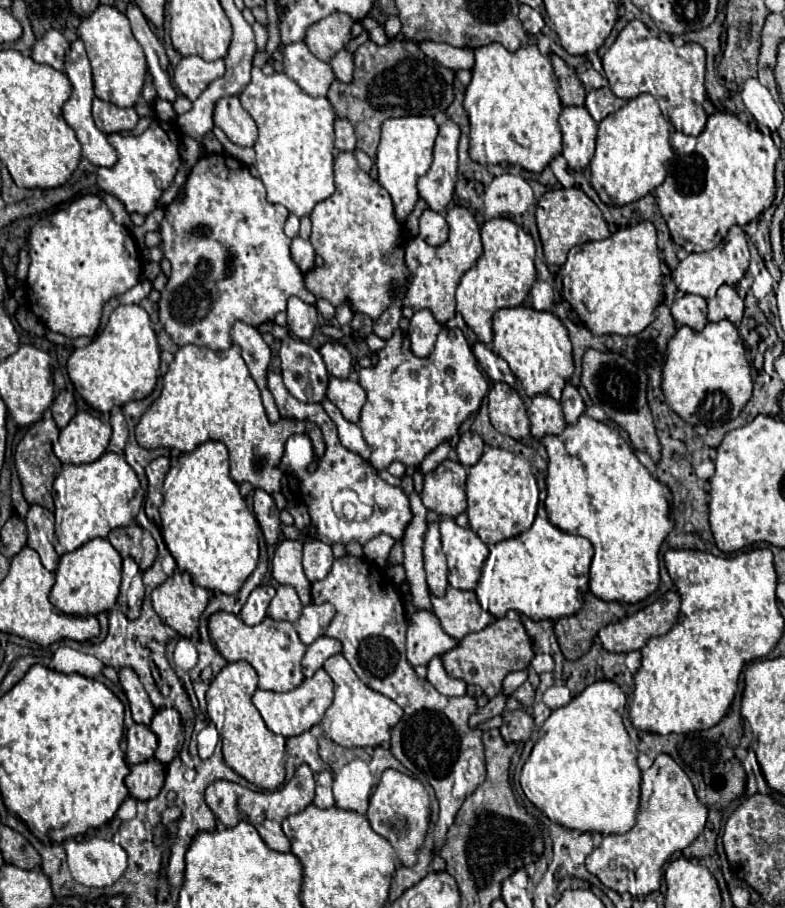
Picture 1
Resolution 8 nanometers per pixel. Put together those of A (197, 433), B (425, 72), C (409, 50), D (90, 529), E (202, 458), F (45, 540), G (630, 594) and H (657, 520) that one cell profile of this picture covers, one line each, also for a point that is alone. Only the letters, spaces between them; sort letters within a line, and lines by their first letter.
A
B C
D
E
F
G H

